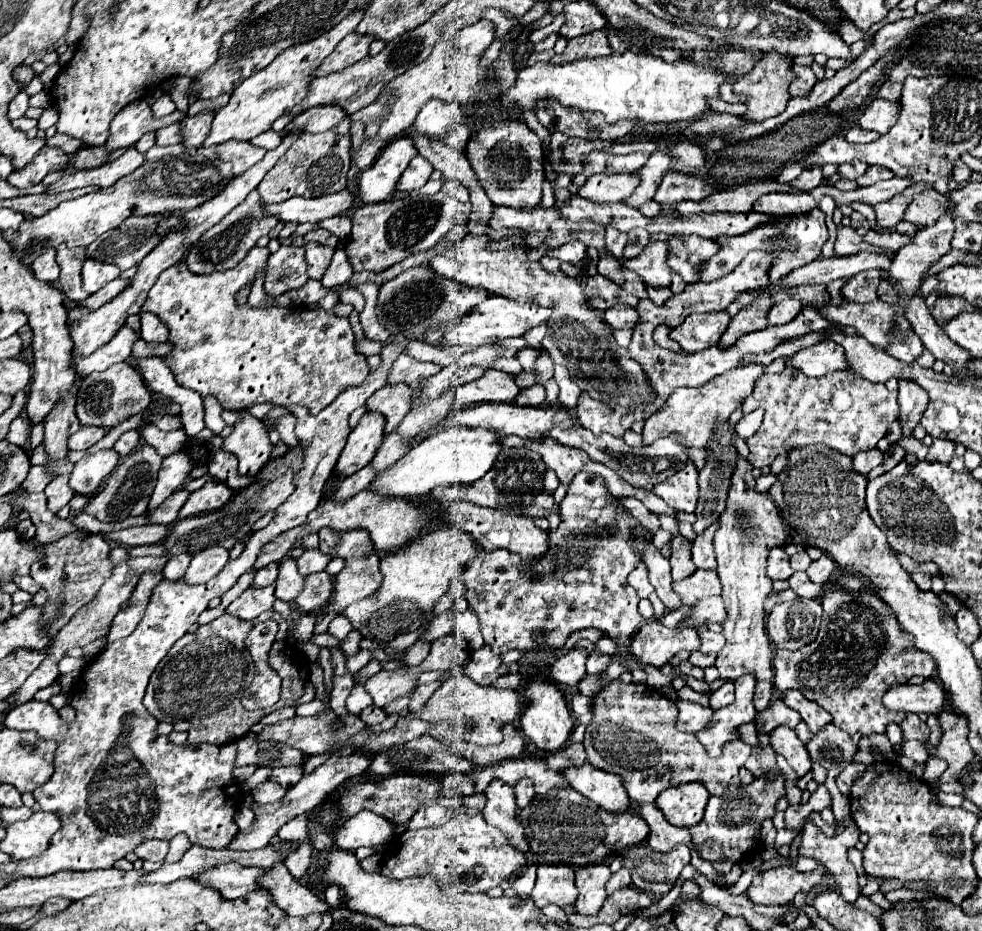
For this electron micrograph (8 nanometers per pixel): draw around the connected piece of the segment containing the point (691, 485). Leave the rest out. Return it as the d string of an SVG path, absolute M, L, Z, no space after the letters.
M688 461L678 473L670 475L662 483L656 483L654 493L662 497L674 511L694 513L698 501L698 471L694 463Z

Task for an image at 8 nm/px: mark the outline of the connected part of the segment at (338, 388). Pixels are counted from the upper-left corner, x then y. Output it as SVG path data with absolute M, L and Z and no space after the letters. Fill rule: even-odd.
M252 247L236 267L210 275L196 275L184 261L180 261L178 265L160 273L148 291L142 311L154 313L170 329L168 343L172 345L172 351L162 359L182 387L194 389L202 397L214 395L224 409L248 409L254 403L272 403L280 407L304 405L312 415L316 415L344 389L362 385L370 367L366 357L354 351L354 333L348 317L336 317L324 309L296 309L288 313L288 307L254 309L250 305L236 305L238 289L248 281L254 281L260 269L266 269L268 255L268 249Z

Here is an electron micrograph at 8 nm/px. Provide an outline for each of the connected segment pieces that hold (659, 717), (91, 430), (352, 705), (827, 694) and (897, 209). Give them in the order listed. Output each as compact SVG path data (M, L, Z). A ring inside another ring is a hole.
M620 679L608 681L592 699L592 721L586 725L586 737L584 737L584 749L586 749L586 763L592 767L598 767L608 773L616 773L622 777L622 783L636 803L654 803L654 799L668 787L684 785L690 781L702 783L710 795L718 795L726 791L726 785L734 783L740 785L738 769L746 763L750 755L750 745L744 741L732 741L732 745L726 745L720 759L706 757L706 749L698 745L698 739L692 733L680 733L676 729L676 715L678 709L674 701L662 697L654 687L640 685L640 683L622 683Z
M82 427L80 431L76 431L70 441L68 441L68 447L72 451L86 451L90 449L94 443L98 443L102 437L106 435L106 429L102 427Z
M356 685L350 693L350 697L346 699L346 707L352 715L358 715L362 709L366 709L368 705L372 705L372 697L370 693L364 689L364 685Z
M826 589L822 593L822 607L824 607L822 629L818 631L818 637L810 645L796 651L776 651L772 661L776 691L786 693L788 689L798 689L806 699L824 707L834 717L834 725L850 735L886 733L886 727L890 723L902 723L906 713L888 711L882 703L882 695L890 687L902 685L914 675L932 679L936 675L936 665L932 657L926 657L926 653L922 651L914 653L908 651L908 637L906 633L902 633L902 629L898 629L894 613L890 613L888 605L870 591L850 593L844 589Z
M914 183L912 187L904 189L900 195L884 201L884 203L878 203L874 205L876 209L876 221L880 227L884 229L892 229L896 227L902 219L904 219L904 213L906 213L906 207L910 205L912 197L924 189L930 189L932 185L924 185L924 183Z

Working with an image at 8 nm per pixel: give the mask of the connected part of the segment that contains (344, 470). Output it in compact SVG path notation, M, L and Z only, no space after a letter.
M366 411L362 415L358 427L348 435L346 447L342 449L342 455L336 463L336 471L340 475L348 477L374 459L378 447L384 441L384 425L386 419L380 413Z

